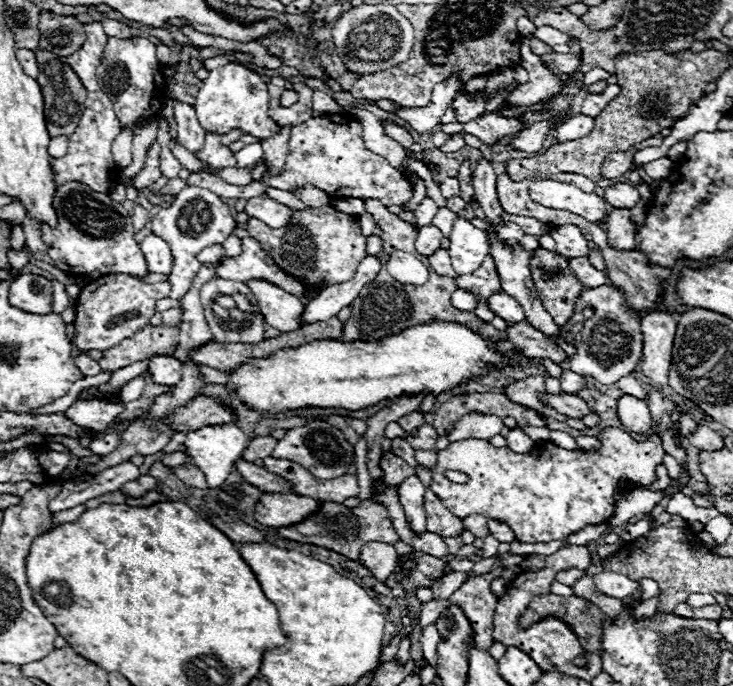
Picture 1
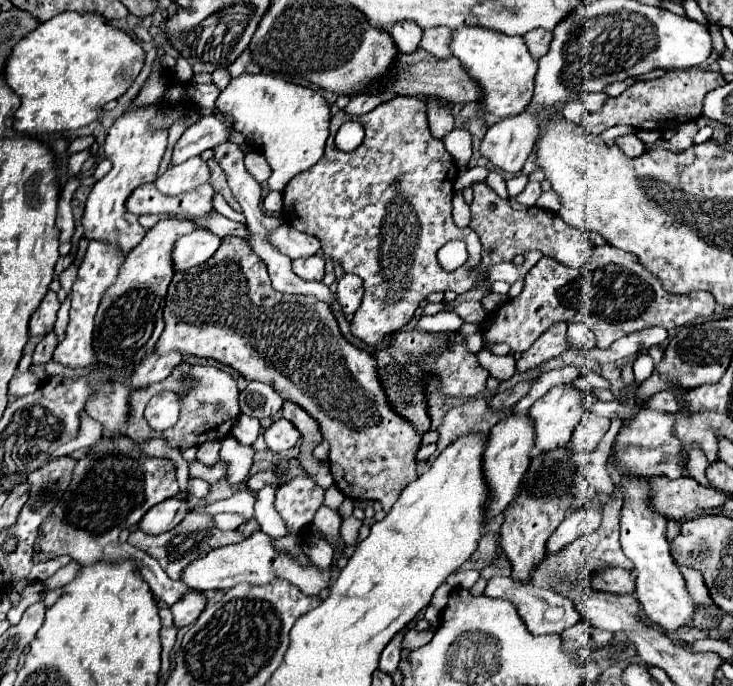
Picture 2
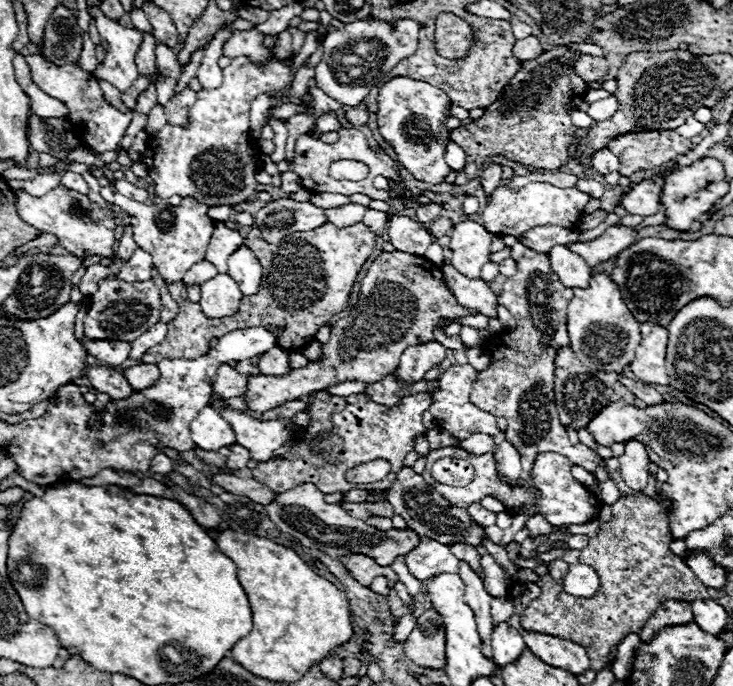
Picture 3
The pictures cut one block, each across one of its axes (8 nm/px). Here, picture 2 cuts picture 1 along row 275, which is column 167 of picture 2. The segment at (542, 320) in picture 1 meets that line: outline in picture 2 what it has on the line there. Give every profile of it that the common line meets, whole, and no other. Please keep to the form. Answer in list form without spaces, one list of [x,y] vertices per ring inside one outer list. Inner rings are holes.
[[[168,498],[162,500],[154,510],[148,510],[144,518],[138,522],[138,528],[146,534],[162,534],[174,528],[184,514],[188,512],[188,502],[180,498]]]

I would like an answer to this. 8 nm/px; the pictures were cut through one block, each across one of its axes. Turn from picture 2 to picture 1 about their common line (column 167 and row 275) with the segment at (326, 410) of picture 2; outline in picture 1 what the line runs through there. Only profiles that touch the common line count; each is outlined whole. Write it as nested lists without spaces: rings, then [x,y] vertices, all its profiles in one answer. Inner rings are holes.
[[[325,205],[320,208],[304,208],[304,210],[294,210],[294,214],[290,216],[290,222],[286,228],[268,228],[266,224],[262,224],[260,220],[250,218],[248,226],[246,226],[248,234],[252,238],[256,238],[262,248],[274,258],[274,262],[284,268],[286,272],[298,276],[300,280],[306,280],[306,284],[320,284],[322,280],[326,280],[326,284],[334,284],[334,282],[342,282],[342,280],[350,280],[350,276],[354,276],[358,264],[368,256],[366,254],[366,236],[360,234],[360,224],[356,222],[354,216],[338,212],[332,205]]]

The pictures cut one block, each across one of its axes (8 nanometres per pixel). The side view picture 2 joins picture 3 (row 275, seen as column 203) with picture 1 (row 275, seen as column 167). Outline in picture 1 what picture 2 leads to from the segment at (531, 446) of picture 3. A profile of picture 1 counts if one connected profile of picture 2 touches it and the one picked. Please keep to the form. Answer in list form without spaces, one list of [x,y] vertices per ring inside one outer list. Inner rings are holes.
[[[538,248],[530,262],[530,270],[536,294],[542,298],[544,308],[558,326],[566,324],[576,310],[580,292],[584,292],[584,286],[574,278],[568,260],[556,252]]]

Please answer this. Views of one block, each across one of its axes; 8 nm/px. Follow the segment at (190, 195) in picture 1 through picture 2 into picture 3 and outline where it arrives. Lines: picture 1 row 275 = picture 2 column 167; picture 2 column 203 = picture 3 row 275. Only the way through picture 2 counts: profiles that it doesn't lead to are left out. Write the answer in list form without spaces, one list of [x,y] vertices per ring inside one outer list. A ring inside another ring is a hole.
[[[113,186],[102,187],[101,195],[112,204],[120,206],[132,216],[134,240],[140,248],[152,254],[154,266],[166,284],[182,282],[186,270],[190,270],[198,260],[206,258],[206,248],[210,244],[210,236],[214,232],[214,220],[208,216],[208,206],[186,196],[186,206],[170,206],[170,204],[152,204],[146,206],[124,195],[114,192]]]

